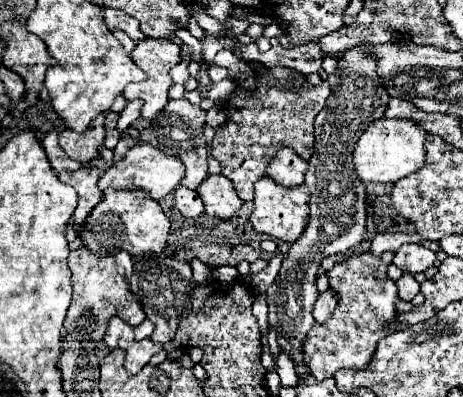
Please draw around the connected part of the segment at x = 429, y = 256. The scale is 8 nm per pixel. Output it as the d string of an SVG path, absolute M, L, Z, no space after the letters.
M403 244L393 258L393 264L409 274L423 272L429 266L433 266L433 262L435 262L435 252L423 244Z

